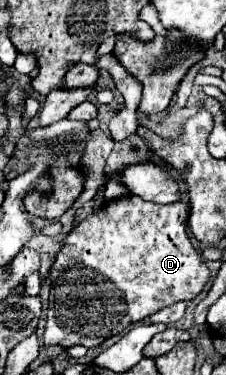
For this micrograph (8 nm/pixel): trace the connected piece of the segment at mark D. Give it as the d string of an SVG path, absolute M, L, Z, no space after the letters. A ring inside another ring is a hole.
M124 195L120 199L114 199L110 203L106 203L100 211L94 211L92 215L88 215L84 221L80 221L64 239L62 249L58 251L52 269L50 269L50 307L48 307L48 319L46 319L46 327L44 327L44 345L62 345L62 347L72 347L72 345L84 345L84 347L96 347L100 345L104 339L118 335L122 331L126 331L132 323L138 323L142 319L146 319L148 315L164 309L166 305L172 305L176 301L190 301L194 299L202 287L208 281L208 267L206 263L200 259L200 255L196 253L196 249L192 247L188 233L186 233L186 219L188 219L188 205L186 203L172 203L172 205L158 205L152 201L144 201L138 195Z

